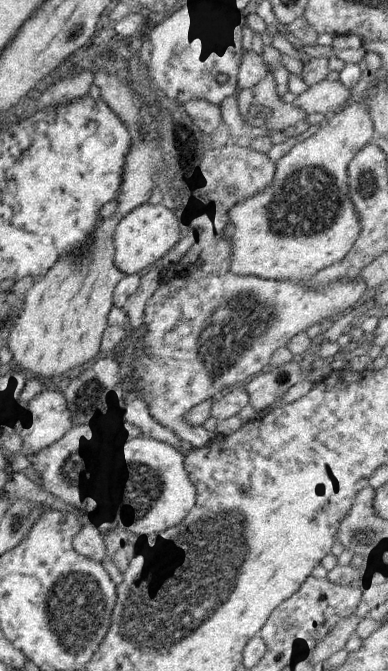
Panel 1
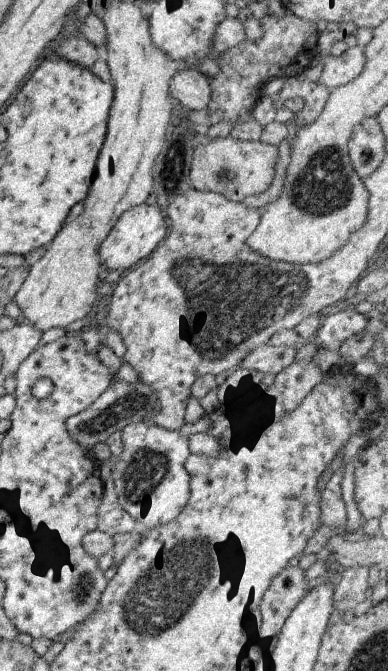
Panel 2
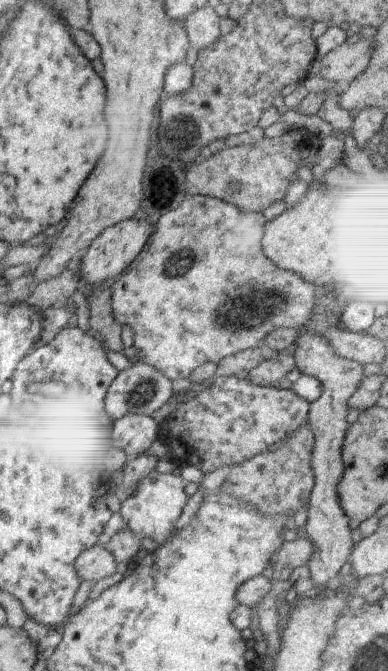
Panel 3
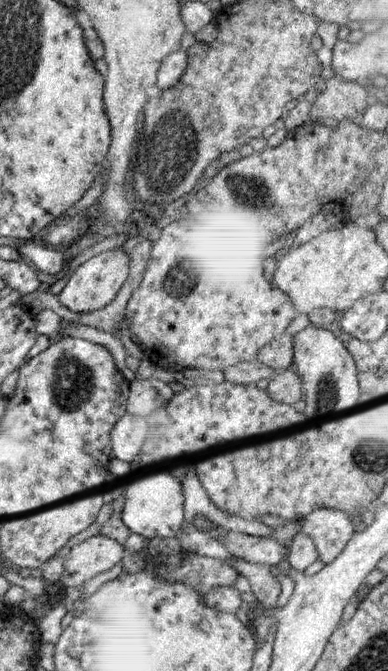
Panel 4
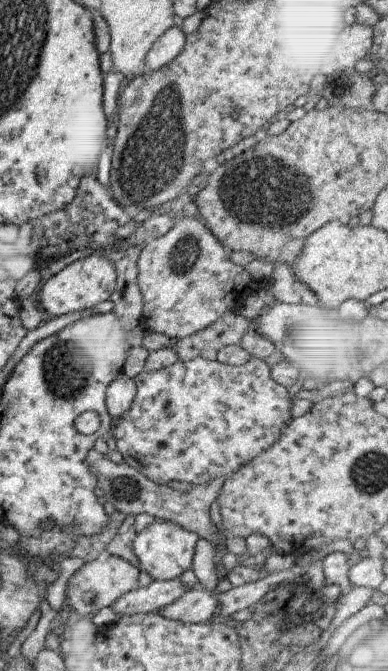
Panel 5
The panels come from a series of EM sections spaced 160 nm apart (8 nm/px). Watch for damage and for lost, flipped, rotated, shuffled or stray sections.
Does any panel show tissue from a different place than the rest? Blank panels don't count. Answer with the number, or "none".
none

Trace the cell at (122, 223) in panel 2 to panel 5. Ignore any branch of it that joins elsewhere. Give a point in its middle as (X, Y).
(79, 286)

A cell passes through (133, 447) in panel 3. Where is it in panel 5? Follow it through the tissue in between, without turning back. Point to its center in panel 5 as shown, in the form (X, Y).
(119, 393)

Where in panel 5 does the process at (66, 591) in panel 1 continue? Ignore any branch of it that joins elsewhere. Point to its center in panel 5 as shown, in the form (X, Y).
(30, 466)

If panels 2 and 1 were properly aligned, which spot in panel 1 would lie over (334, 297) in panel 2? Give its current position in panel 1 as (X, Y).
(334, 317)

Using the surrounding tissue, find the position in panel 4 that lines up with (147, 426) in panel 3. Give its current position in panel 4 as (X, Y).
(151, 446)

